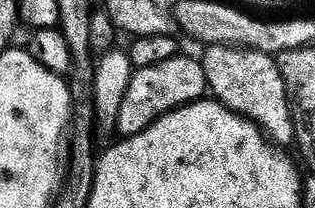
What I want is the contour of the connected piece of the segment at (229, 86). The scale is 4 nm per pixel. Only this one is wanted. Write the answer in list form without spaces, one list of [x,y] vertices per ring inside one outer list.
[[[213,45],[206,51],[209,52],[203,55],[205,82],[212,98],[250,123],[256,123],[278,148],[285,149],[288,143],[290,146],[295,139],[293,108],[285,92],[285,82],[277,68],[276,58],[239,47]]]

